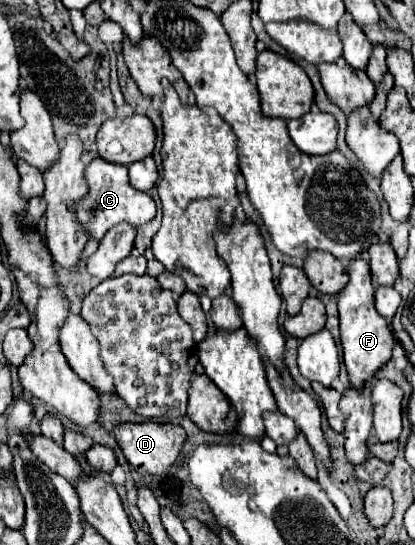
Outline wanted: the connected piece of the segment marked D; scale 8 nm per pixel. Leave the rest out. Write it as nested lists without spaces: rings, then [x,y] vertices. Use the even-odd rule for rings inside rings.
[[[144,422],[144,424],[116,424],[112,430],[122,454],[126,456],[128,464],[138,470],[140,474],[166,474],[168,468],[174,464],[184,440],[186,432],[180,426],[172,424],[158,424],[158,422]]]

